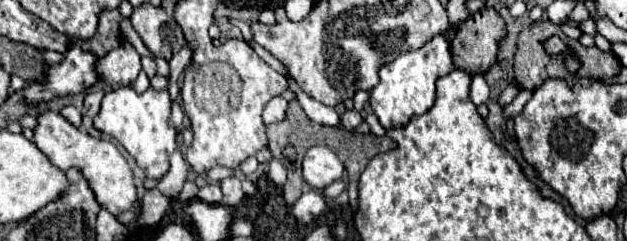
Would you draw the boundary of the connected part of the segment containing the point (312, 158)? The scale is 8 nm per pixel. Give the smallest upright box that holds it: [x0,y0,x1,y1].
[303,147,343,189]

